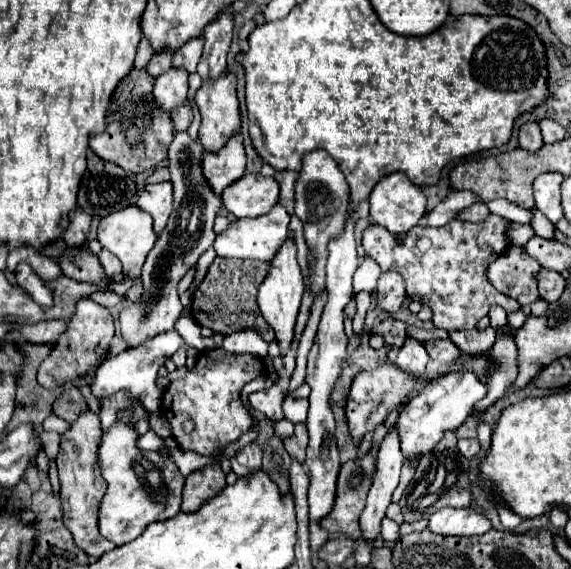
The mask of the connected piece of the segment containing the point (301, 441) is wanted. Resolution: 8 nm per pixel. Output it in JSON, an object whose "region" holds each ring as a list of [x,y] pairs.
{"region":[[[297,424],[293,436],[285,438],[285,448],[287,448],[287,452],[289,452],[299,464],[305,462],[307,440],[309,440],[309,438],[307,438],[307,426],[305,426],[305,424]]]}

